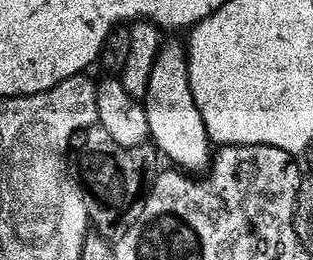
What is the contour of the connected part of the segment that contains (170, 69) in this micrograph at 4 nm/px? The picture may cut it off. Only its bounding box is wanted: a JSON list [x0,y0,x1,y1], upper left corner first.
[143,41,211,164]

